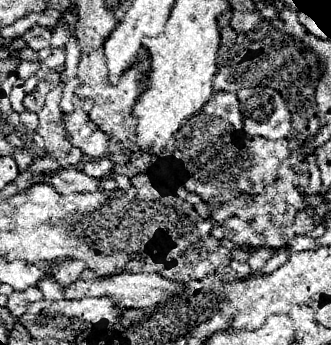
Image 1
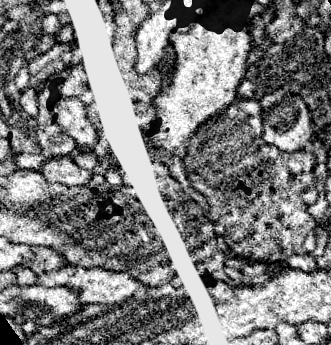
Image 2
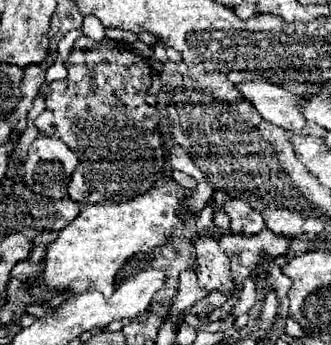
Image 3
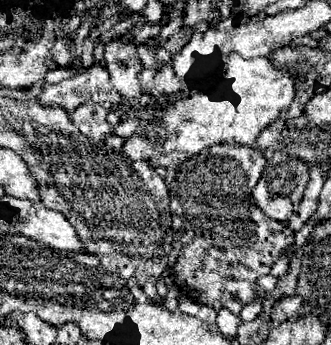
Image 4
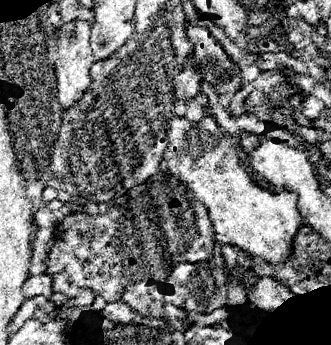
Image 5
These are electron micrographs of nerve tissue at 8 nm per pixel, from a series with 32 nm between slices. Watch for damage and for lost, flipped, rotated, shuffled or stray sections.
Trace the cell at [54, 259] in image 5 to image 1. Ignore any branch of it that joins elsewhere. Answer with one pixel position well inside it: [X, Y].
[274, 175]

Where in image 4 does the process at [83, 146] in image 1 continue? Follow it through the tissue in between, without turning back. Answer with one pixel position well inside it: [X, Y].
[122, 62]

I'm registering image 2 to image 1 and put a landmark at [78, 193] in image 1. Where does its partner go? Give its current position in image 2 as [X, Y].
[66, 183]

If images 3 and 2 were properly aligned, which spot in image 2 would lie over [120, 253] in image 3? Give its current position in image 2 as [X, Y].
[181, 75]

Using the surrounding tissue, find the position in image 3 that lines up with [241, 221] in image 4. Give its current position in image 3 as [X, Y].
[84, 134]

